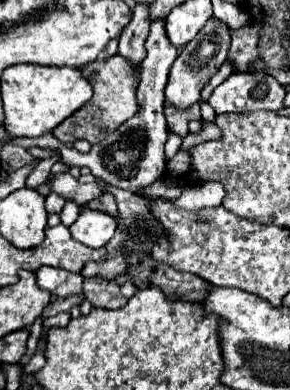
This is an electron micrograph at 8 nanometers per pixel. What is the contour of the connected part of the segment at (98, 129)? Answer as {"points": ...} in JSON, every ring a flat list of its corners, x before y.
{"points":[[116,54,108,60,96,60,88,66,84,66,82,74,92,84,94,96,76,114,72,114,72,118,66,118,60,126,56,126,56,130,52,134,62,144,74,144,76,140,88,140,90,144,102,142,102,138,106,138,106,134,116,130,120,126,120,122,126,122,128,118,132,118,138,110,136,86,140,84,140,66,132,66,132,62,128,64,128,60,124,56]]}

